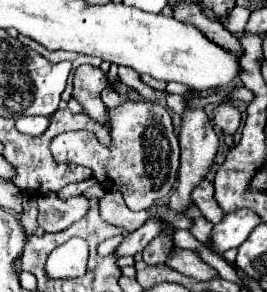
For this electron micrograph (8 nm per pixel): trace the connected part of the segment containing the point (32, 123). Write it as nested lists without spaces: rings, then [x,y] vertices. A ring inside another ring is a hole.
[[[26,116],[26,118],[16,120],[16,130],[24,132],[24,134],[38,136],[48,128],[48,124],[50,124],[50,120],[44,116]]]

